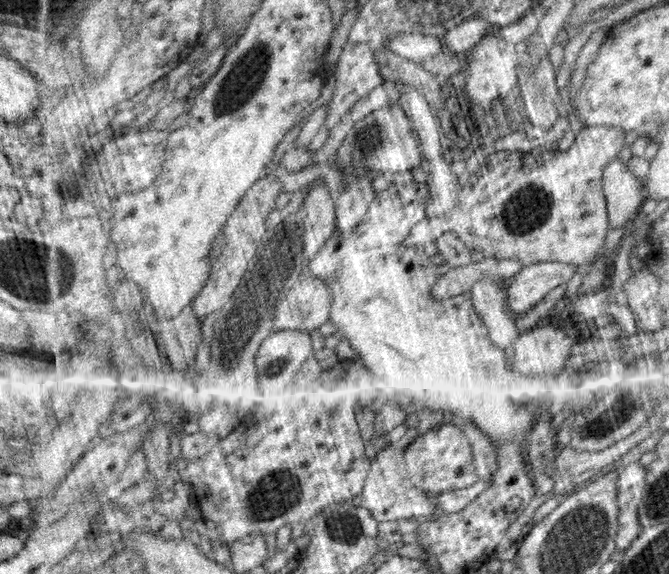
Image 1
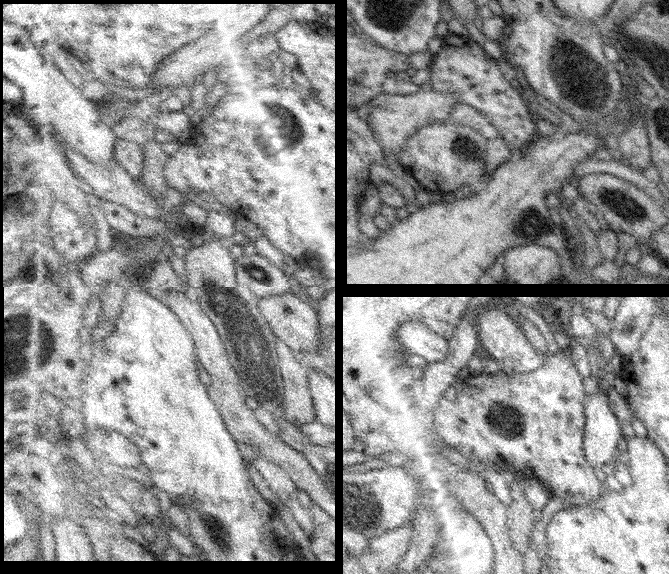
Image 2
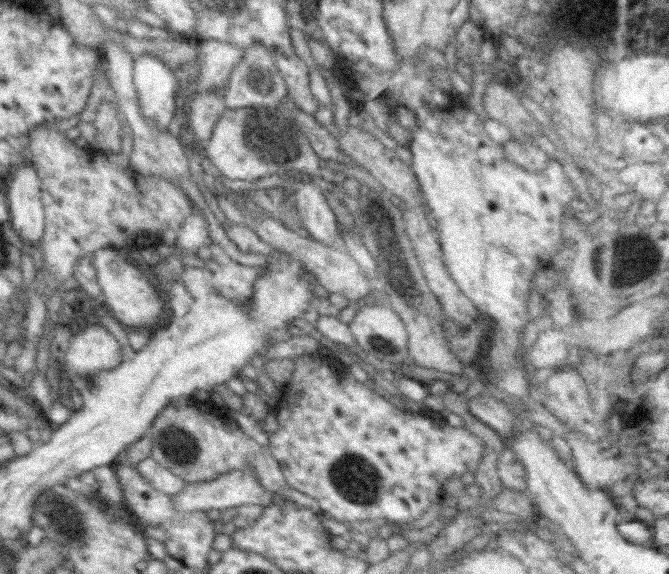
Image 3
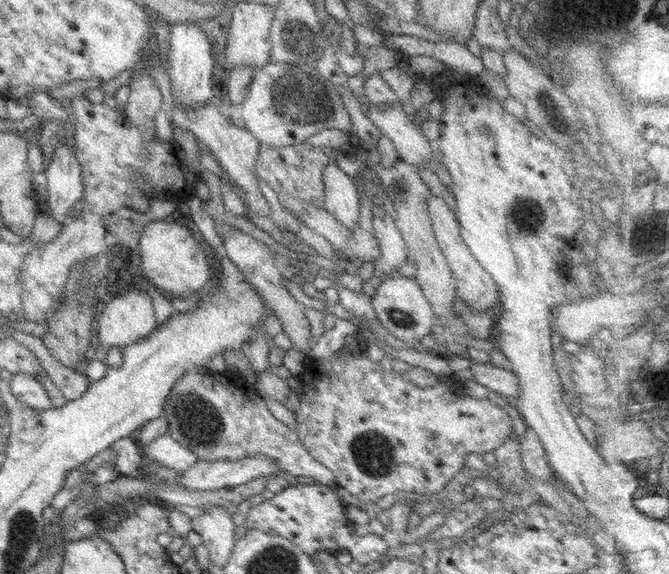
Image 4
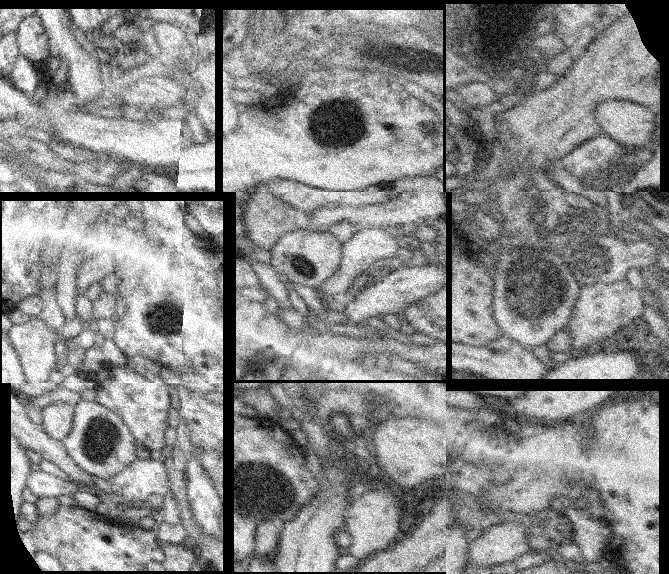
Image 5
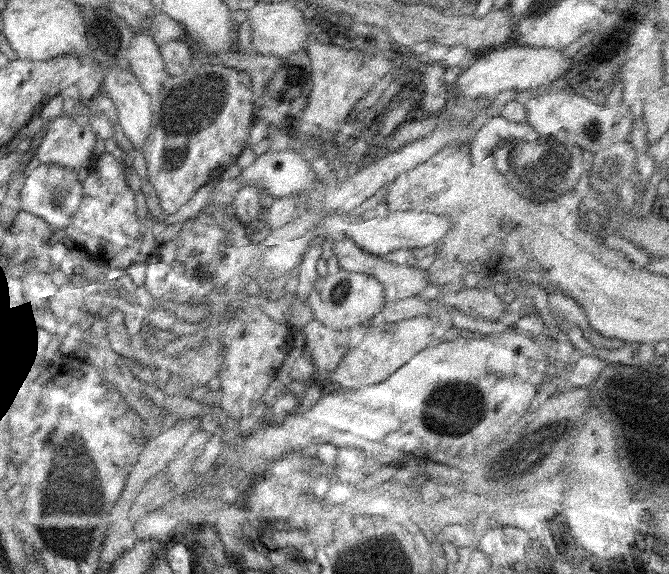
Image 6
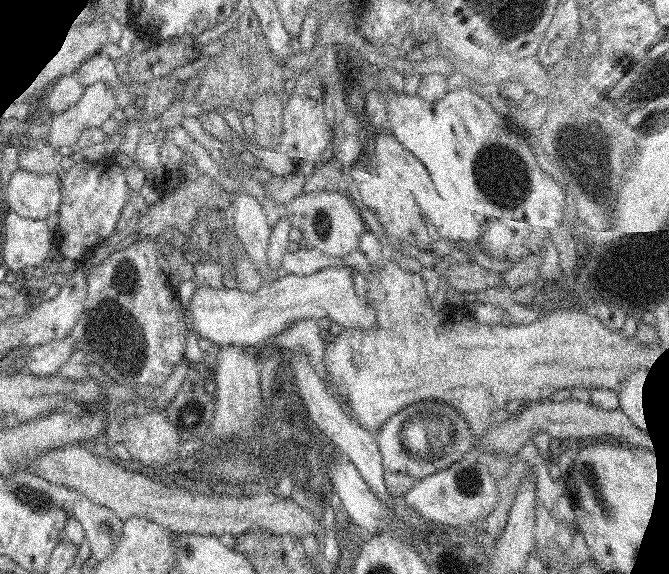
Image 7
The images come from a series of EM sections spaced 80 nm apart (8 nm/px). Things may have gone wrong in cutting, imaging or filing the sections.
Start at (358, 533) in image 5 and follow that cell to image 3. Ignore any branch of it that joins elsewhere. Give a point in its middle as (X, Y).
(93, 349)

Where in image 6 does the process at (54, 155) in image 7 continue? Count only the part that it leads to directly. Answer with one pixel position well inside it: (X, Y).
(27, 228)

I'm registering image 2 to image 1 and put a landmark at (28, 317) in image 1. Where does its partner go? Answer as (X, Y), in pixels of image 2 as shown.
(10, 299)

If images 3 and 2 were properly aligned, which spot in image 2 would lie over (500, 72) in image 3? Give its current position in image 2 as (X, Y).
(142, 533)

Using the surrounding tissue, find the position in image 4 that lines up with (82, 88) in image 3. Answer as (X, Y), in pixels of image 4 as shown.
(119, 46)

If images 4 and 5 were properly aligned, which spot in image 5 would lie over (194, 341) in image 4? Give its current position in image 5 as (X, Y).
(336, 462)

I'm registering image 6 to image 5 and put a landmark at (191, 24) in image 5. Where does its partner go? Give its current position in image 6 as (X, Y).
(351, 533)

